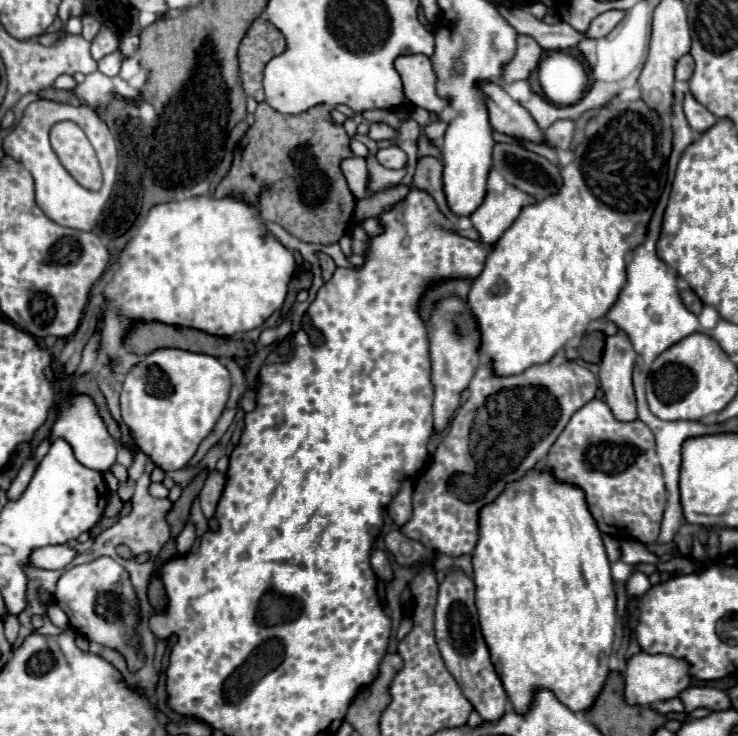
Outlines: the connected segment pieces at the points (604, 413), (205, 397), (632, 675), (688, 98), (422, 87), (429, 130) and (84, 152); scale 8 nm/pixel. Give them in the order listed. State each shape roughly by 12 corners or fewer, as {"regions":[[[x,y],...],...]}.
{"regions":[[[594,398],[542,466],[586,492],[602,534],[656,542],[654,436]],[[162,348],[120,394],[138,450],[192,460],[230,392],[218,358]],[[638,652],[628,660],[624,698],[648,706],[690,686],[688,662]],[[692,92],[684,94],[684,114],[688,124],[704,132],[716,124],[708,112]],[[400,56],[394,66],[414,106],[438,114],[450,104],[436,94],[428,56]],[[428,122],[422,134],[430,140],[442,140],[446,122]],[[58,122],[50,142],[62,166],[88,190],[102,172],[74,122]]]}

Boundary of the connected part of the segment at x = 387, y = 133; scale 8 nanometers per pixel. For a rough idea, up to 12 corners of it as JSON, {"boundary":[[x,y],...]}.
{"boundary":[[370,124],[368,138],[392,140],[398,132],[388,124]]}

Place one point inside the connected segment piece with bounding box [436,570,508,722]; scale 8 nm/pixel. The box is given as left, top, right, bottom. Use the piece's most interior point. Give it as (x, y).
(458, 636)

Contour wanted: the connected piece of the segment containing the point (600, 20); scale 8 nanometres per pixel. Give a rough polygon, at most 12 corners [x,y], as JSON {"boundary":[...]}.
{"boundary":[[620,10],[596,16],[584,34],[604,38],[622,18]]}

